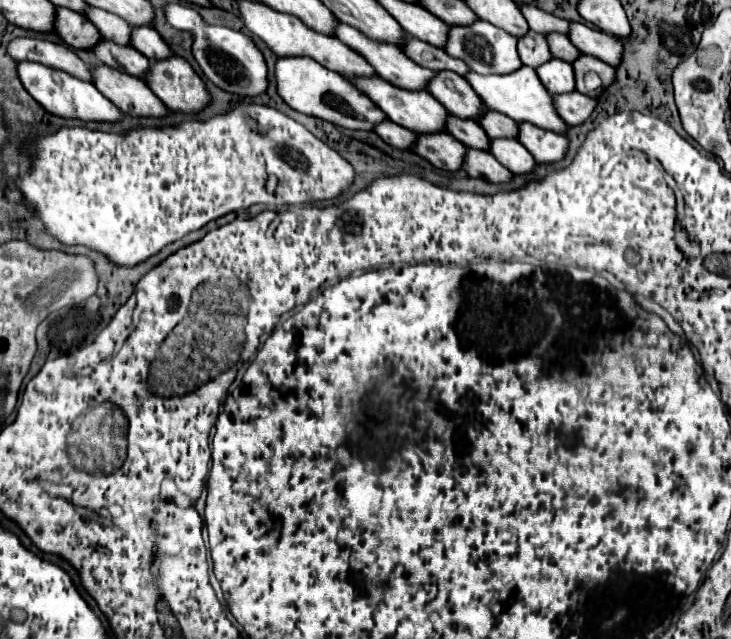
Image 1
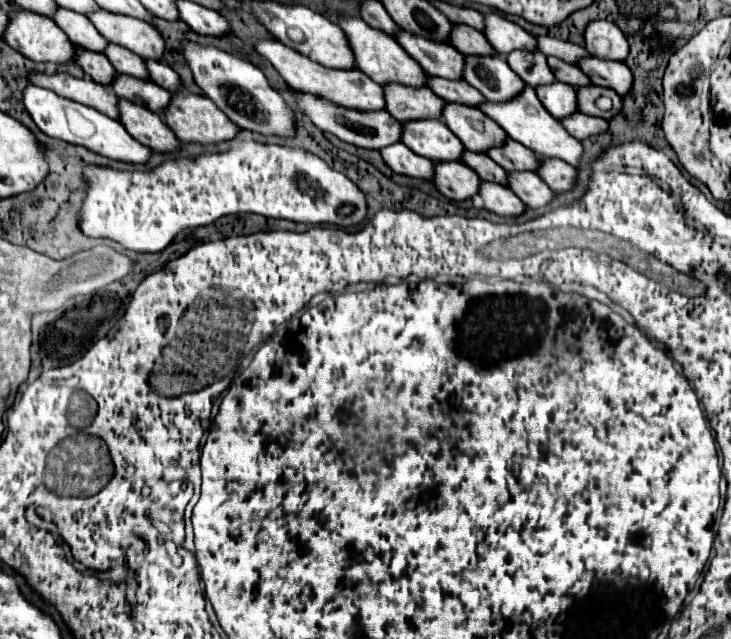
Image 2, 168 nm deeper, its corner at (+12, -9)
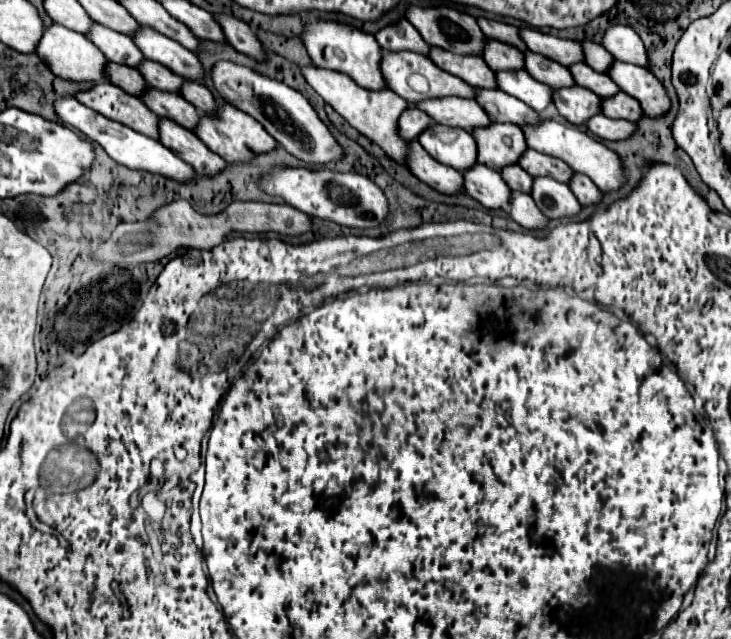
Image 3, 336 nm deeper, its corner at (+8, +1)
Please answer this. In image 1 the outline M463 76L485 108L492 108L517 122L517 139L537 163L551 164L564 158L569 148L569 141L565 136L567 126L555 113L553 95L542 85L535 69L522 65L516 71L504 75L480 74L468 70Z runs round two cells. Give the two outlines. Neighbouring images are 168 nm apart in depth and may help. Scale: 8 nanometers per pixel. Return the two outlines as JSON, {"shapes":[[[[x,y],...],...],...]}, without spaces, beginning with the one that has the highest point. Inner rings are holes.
{"shapes":[[[[522,65],[516,71],[504,75],[480,74],[468,70],[463,76],[465,82],[472,86],[474,92],[478,94],[485,108],[492,108],[494,111],[508,115],[516,122],[528,122],[558,134],[565,134],[567,126],[555,113],[553,95],[542,85],[536,70],[532,67]]],[[[517,122],[517,139],[535,161],[541,164],[560,161],[569,148],[565,134],[558,134],[528,122]]]]}

